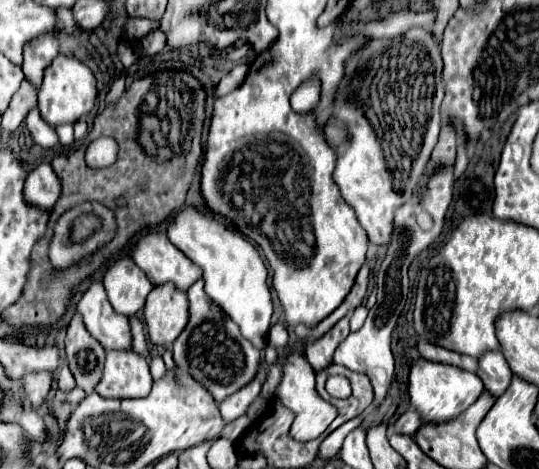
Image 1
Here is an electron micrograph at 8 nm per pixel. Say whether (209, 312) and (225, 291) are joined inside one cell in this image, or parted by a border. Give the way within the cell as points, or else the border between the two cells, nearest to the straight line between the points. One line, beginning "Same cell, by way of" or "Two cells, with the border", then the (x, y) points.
Two cells, with the border (202, 279), (204, 280), (205, 293), (230, 318)

